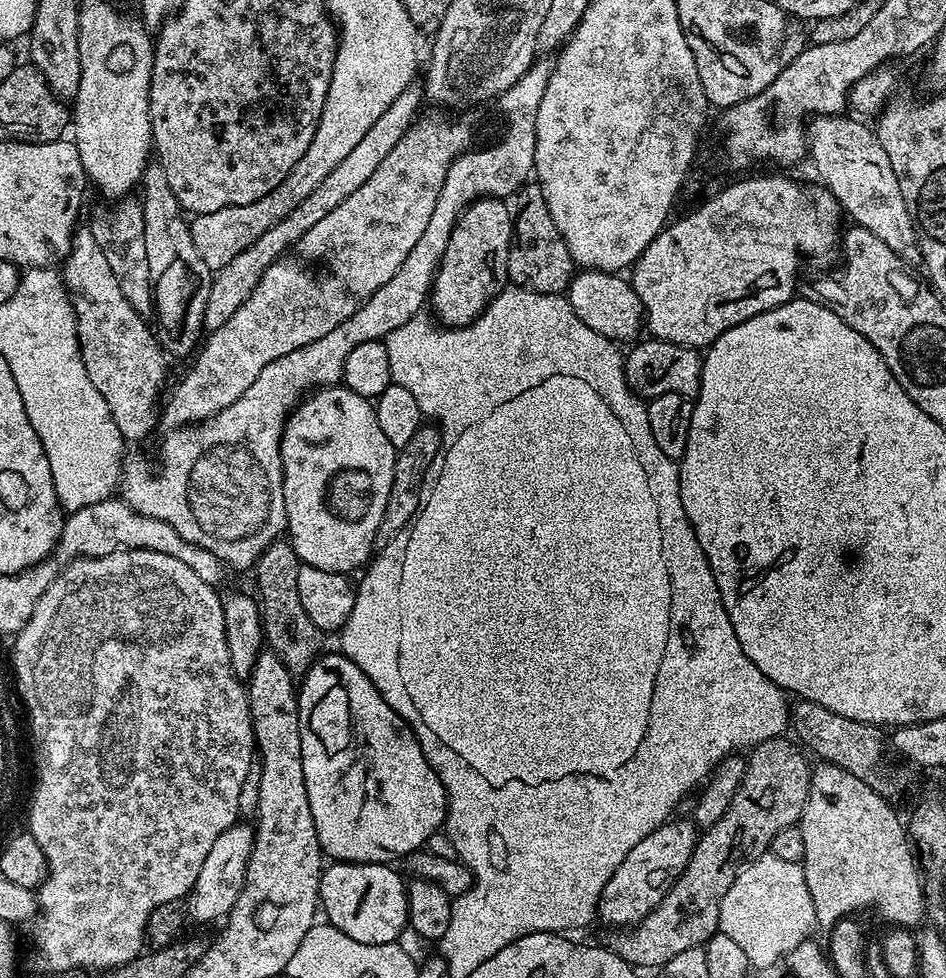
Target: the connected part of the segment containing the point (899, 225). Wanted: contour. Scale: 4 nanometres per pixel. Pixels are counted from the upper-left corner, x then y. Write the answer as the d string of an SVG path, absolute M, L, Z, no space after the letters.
M848 114L815 117L806 128L807 155L810 160L812 156L819 183L834 194L853 225L870 230L874 238L882 238L905 265L917 263L920 247L910 210L906 210L906 198L902 198L902 189L898 187L898 172L890 166L890 158L886 158L886 150L882 150L875 131L863 123L867 124Z

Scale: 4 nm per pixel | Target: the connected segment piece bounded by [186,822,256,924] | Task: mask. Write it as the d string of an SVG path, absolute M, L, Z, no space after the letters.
M237 822L222 834L218 834L214 846L210 846L210 854L206 854L206 862L202 862L202 870L198 870L195 889L187 901L189 904L186 912L191 919L193 916L194 919L208 924L211 920L223 921L227 917L234 902L238 902L238 894L244 885L255 841L253 825L248 822Z

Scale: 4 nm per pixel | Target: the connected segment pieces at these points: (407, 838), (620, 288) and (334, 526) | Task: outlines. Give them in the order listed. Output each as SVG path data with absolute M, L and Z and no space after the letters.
M335 654L336 656L321 655L316 663L312 665L309 672L305 672L298 684L298 699L300 702L300 737L302 738L302 774L306 778L306 794L310 798L310 814L314 814L314 830L318 834L318 842L320 843L321 853L325 857L331 858L336 862L347 862L349 864L383 864L385 862L396 862L401 858L409 856L412 852L421 851L425 847L427 840L435 832L441 831L442 825L445 823L448 815L448 796L444 792L442 782L438 778L438 774L430 766L430 762L422 754L422 746L420 739L416 737L415 730L410 727L399 714L391 708L386 702L386 698L382 698L382 694L378 694L378 690L374 686L374 682L370 682L370 678L366 678L366 674L362 674L362 670L358 670L358 666L354 666L354 662L349 660L343 654Z
M580 270L573 275L566 293L572 313L610 341L635 341L641 335L639 334L640 328L642 332L646 324L642 302L627 279L619 280L618 277L611 276L608 272L600 271Z
M343 386L317 388L292 409L288 417L288 423L284 426L284 435L280 437L280 467L282 469L282 483L286 500L286 518L288 519L286 536L293 550L296 551L296 556L301 564L318 566L318 570L334 570L335 572L352 574L355 573L355 568L361 567L360 569L363 569L369 563L374 552L372 544L377 543L376 535L380 529L382 514L386 514L386 502L390 500L397 451L396 447L386 439L386 434L382 434L382 430L378 426L373 401L354 394L349 388Z

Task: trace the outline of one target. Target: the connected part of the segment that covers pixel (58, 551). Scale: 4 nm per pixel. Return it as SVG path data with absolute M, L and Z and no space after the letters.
M109 498L98 502L94 506L86 506L82 510L71 513L65 519L60 540L54 549L54 556L55 559L60 559L60 562L67 562L77 558L104 556L107 552L113 550L127 550L130 548L145 548L147 552L158 552L172 558L178 558L178 562L186 562L186 566L190 566L190 570L194 570L194 574L198 574L198 578L202 578L202 582L213 586L219 585L219 580L223 578L224 572L226 573L225 564L214 554L210 554L210 550L202 550L202 546L194 546L190 542L186 542L172 526L166 526L166 522L158 522L156 518L146 518L142 514L138 514L120 498Z

